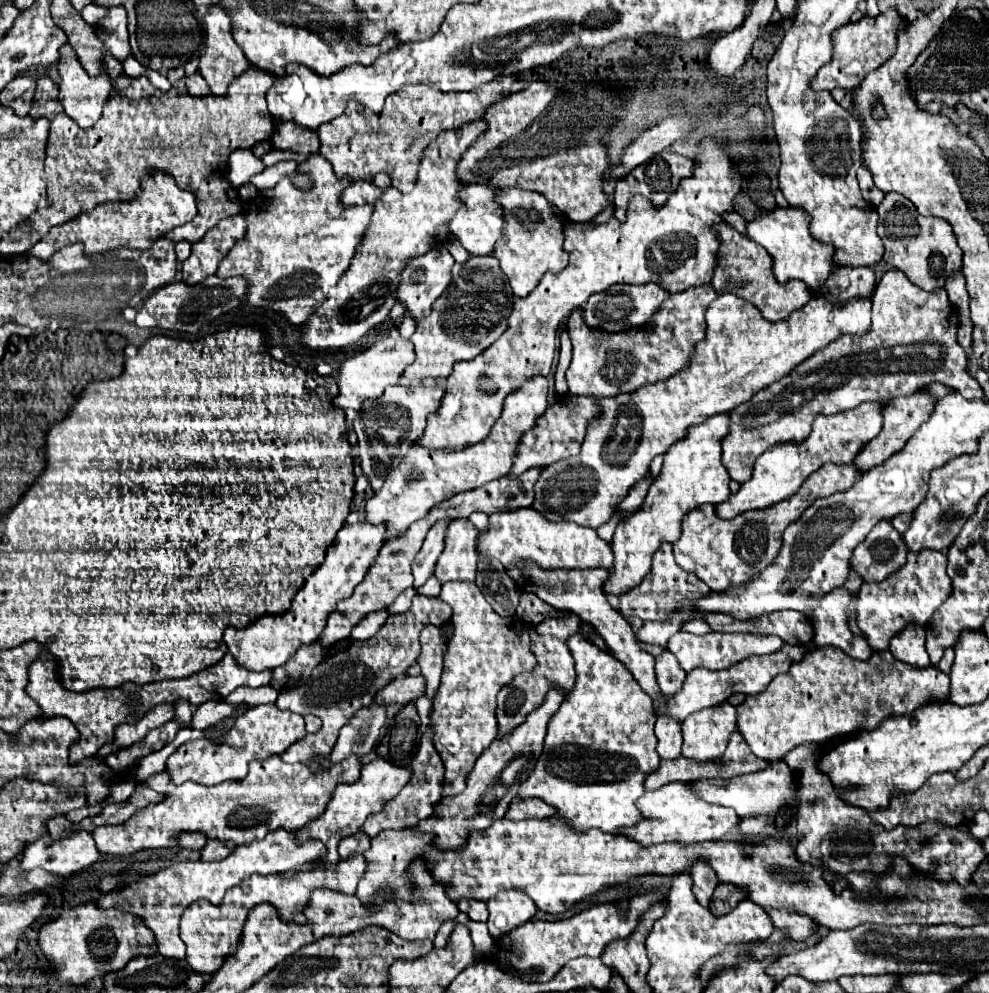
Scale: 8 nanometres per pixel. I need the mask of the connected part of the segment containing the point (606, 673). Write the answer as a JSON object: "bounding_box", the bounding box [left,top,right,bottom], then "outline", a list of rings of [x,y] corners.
{"bounding_box":[518,633,658,833],"outline":[[[580,633],[570,637],[568,643],[572,657],[576,661],[576,683],[558,713],[548,723],[544,751],[538,759],[534,771],[520,783],[518,799],[542,799],[544,803],[556,809],[550,819],[556,823],[566,819],[572,831],[586,831],[598,827],[606,833],[614,833],[620,827],[632,827],[642,819],[640,811],[634,805],[634,799],[644,793],[644,779],[654,767],[658,767],[658,753],[656,753],[656,711],[652,707],[652,699],[640,691],[638,683],[622,663],[618,663],[612,655],[600,651],[596,645],[588,643]]]}

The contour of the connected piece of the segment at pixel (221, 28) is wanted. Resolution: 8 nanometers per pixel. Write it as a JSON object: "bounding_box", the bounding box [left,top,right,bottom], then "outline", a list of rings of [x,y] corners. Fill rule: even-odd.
{"bounding_box":[198,5,250,95],"outline":[[[214,5],[208,9],[204,19],[206,19],[206,47],[204,47],[204,53],[200,55],[198,71],[206,79],[210,91],[214,95],[226,95],[226,87],[230,85],[230,79],[238,79],[238,75],[242,75],[242,71],[246,71],[246,67],[250,67],[250,61],[242,55],[242,49],[232,39],[230,17],[228,17],[226,9]]]}

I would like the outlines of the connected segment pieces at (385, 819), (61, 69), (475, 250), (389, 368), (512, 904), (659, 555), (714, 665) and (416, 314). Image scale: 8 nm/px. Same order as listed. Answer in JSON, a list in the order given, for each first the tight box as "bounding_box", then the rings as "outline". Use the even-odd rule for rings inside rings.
[{"bounding_box":[364,727,442,837],"outline":[[[426,727],[424,735],[422,735],[422,741],[420,741],[420,747],[416,751],[416,757],[412,761],[412,777],[410,781],[402,787],[402,791],[386,805],[384,811],[380,811],[378,815],[370,815],[370,819],[366,819],[364,823],[364,833],[368,837],[374,837],[378,835],[378,831],[384,831],[384,829],[406,829],[406,827],[414,827],[418,825],[418,821],[426,819],[432,815],[434,811],[434,805],[440,801],[440,793],[442,793],[442,761],[438,759],[438,753],[434,751],[434,743],[430,739],[430,727]]]},{"bounding_box":[58,45,110,129],"outline":[[[62,45],[60,47],[60,63],[58,63],[58,73],[60,73],[60,103],[66,111],[66,115],[70,119],[74,119],[82,129],[92,127],[100,115],[102,115],[102,107],[110,95],[110,79],[106,75],[98,75],[98,77],[90,77],[86,75],[84,67],[78,63],[78,57],[74,55],[70,45]]]},{"bounding_box":[450,185,506,255],"outline":[[[470,185],[460,191],[462,207],[450,221],[450,233],[462,243],[462,247],[470,255],[490,255],[494,251],[494,243],[498,235],[502,235],[502,227],[506,225],[502,219],[502,207],[494,203],[494,189],[486,185]]]},{"bounding_box":[332,333,414,411],"outline":[[[392,333],[392,335],[376,341],[372,347],[342,361],[342,365],[338,367],[340,395],[332,399],[332,405],[338,409],[344,409],[344,411],[346,409],[360,411],[360,407],[366,399],[378,399],[388,385],[400,383],[404,367],[408,367],[412,361],[414,361],[414,349],[410,347],[408,339],[402,339],[400,335]]]},{"bounding_box":[488,891,538,939],"outline":[[[502,891],[496,899],[490,899],[488,911],[490,935],[494,939],[500,939],[522,923],[534,919],[538,909],[534,907],[534,903],[530,903],[528,895],[522,895],[520,891]]]},{"bounding_box":[620,543,710,621],"outline":[[[666,543],[654,553],[652,573],[642,581],[642,585],[620,597],[620,613],[624,617],[636,615],[642,621],[654,621],[654,619],[662,619],[666,611],[674,611],[682,601],[696,601],[698,597],[704,597],[708,593],[710,589],[706,583],[702,583],[696,575],[686,573],[676,565],[674,555],[672,555],[672,545]]]},{"bounding_box":[668,633,782,671],"outline":[[[676,633],[670,643],[668,651],[676,655],[684,671],[690,671],[694,667],[706,667],[706,669],[728,669],[730,665],[736,665],[742,659],[748,659],[750,655],[762,655],[762,653],[776,653],[782,647],[782,639],[778,637],[766,637],[766,635],[744,635],[744,633],[706,633],[706,635],[692,635],[692,633]]]},{"bounding_box":[396,247,454,321],"outline":[[[446,247],[432,249],[420,259],[410,259],[410,263],[406,265],[400,277],[400,285],[396,289],[396,301],[406,307],[406,311],[414,321],[420,321],[422,317],[426,317],[430,313],[432,303],[446,291],[446,287],[452,281],[452,265],[454,265],[454,259]]]}]

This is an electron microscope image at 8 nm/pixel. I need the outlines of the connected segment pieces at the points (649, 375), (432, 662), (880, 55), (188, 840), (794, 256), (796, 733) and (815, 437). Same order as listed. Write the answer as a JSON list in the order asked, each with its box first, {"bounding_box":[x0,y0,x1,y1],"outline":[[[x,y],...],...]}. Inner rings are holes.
[{"bounding_box":[566,285,718,397],"outline":[[[712,285],[690,287],[688,291],[670,295],[654,319],[644,327],[636,327],[620,333],[602,333],[590,331],[586,323],[582,323],[582,311],[572,311],[568,319],[568,333],[572,339],[572,363],[566,371],[566,381],[570,387],[570,395],[594,395],[616,397],[620,393],[630,393],[642,387],[642,383],[656,383],[674,375],[690,361],[690,353],[694,343],[702,341],[706,335],[704,313],[708,305],[718,297]]]},{"bounding_box":[418,625,446,699],"outline":[[[430,625],[422,631],[420,641],[422,641],[422,653],[418,659],[418,667],[420,667],[420,673],[426,675],[426,683],[428,683],[426,697],[432,699],[438,689],[438,683],[440,683],[442,657],[446,653],[446,643],[440,635],[440,629],[434,625]]]},{"bounding_box":[812,9,906,91],"outline":[[[888,9],[886,13],[880,13],[878,17],[862,17],[858,23],[848,23],[838,27],[834,31],[832,61],[816,73],[812,89],[832,91],[834,87],[842,87],[842,89],[858,87],[870,71],[878,69],[886,59],[890,59],[890,55],[894,55],[896,35],[898,31],[902,31],[902,27],[906,25],[896,13],[896,9]]]},{"bounding_box":[178,835,206,849],"outline":[[[184,835],[178,839],[178,843],[186,849],[202,849],[206,845],[206,839],[202,839],[202,835]]]},{"bounding_box":[746,207,834,289],"outline":[[[774,207],[766,215],[758,215],[752,221],[746,223],[746,237],[762,245],[768,255],[772,257],[772,271],[774,277],[780,283],[786,283],[790,279],[802,279],[810,289],[822,287],[822,283],[828,279],[834,265],[834,247],[816,241],[810,235],[810,219],[802,209],[794,207]]]},{"bounding_box":[736,647,950,761],"outline":[[[810,647],[806,655],[792,663],[788,673],[778,675],[764,695],[748,695],[744,703],[736,707],[738,731],[758,759],[774,761],[782,759],[788,751],[804,743],[822,743],[836,735],[848,735],[858,729],[874,729],[882,719],[894,715],[906,715],[924,705],[930,699],[946,699],[950,679],[936,667],[910,667],[890,655],[890,651],[874,653],[866,663],[848,657],[838,647]]]},{"bounding_box":[714,403,882,519],"outline":[[[862,403],[854,411],[844,411],[842,415],[824,417],[818,415],[812,433],[804,443],[780,443],[762,453],[754,463],[752,479],[740,485],[740,491],[730,495],[724,503],[716,505],[714,511],[720,519],[734,519],[736,515],[750,509],[766,509],[786,497],[792,497],[800,485],[824,463],[852,463],[860,449],[878,435],[882,429],[882,403]]]}]

